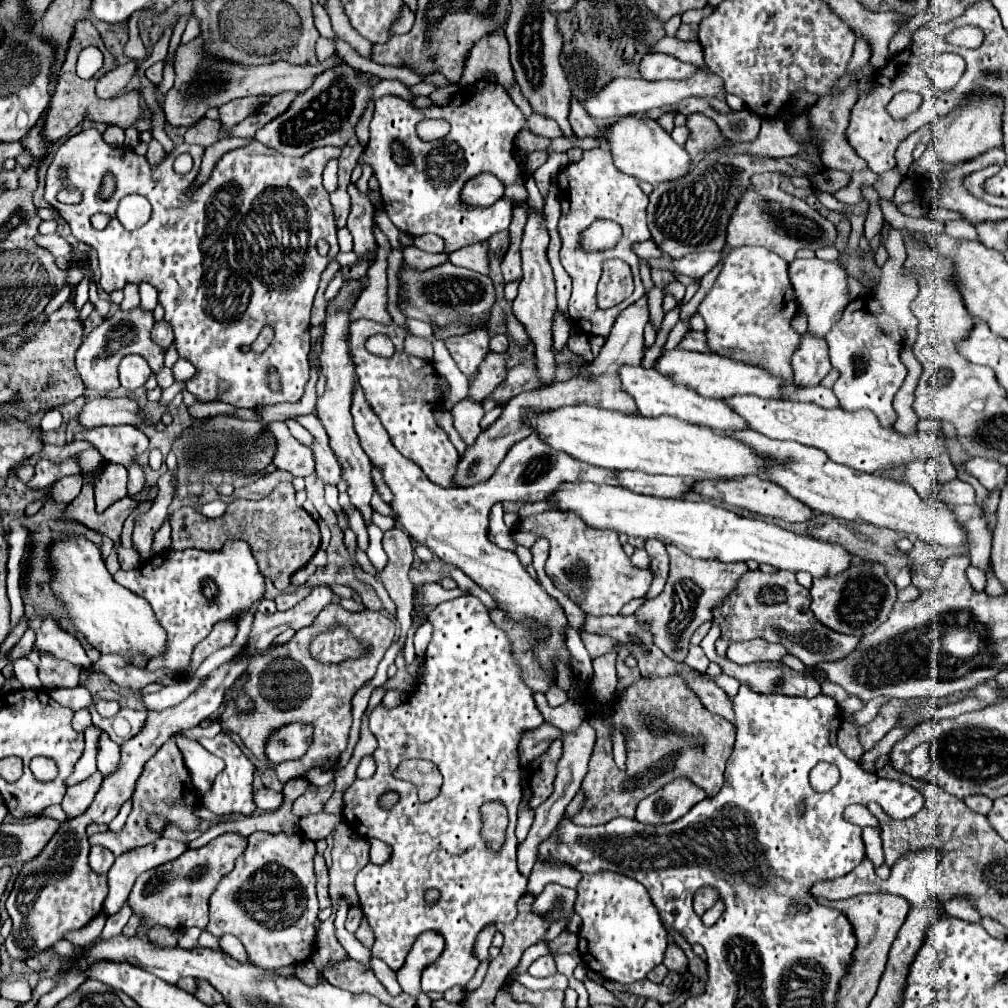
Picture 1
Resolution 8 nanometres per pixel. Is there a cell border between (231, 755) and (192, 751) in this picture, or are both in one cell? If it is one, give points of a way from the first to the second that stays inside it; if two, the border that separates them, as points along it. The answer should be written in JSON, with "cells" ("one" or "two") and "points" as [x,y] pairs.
{"cells":"two","points":[[199,741],[199,744],[205,750],[221,759],[225,765],[225,769],[222,769],[222,772],[215,778],[211,789],[203,795]]}

